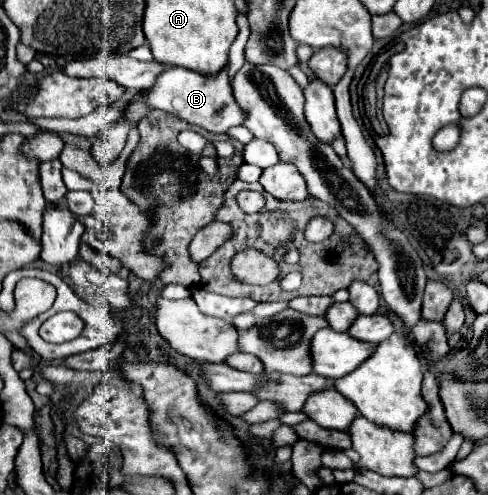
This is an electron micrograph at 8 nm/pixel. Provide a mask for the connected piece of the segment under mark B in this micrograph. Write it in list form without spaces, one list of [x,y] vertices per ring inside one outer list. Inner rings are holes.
[[[228,65],[224,67],[224,71],[220,71],[220,75],[208,75],[208,77],[182,67],[166,69],[162,75],[158,75],[154,87],[148,89],[148,105],[154,109],[174,113],[176,117],[192,125],[204,127],[210,133],[226,133],[230,127],[244,123],[244,111],[240,111],[232,95]]]

